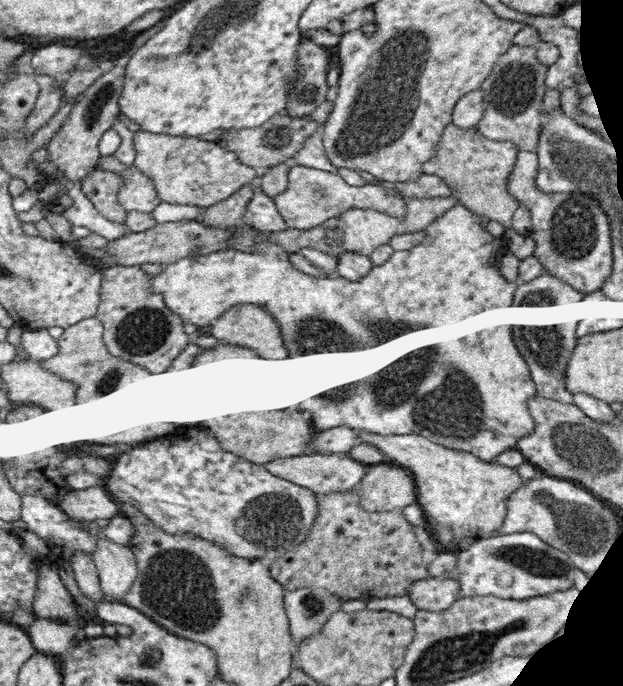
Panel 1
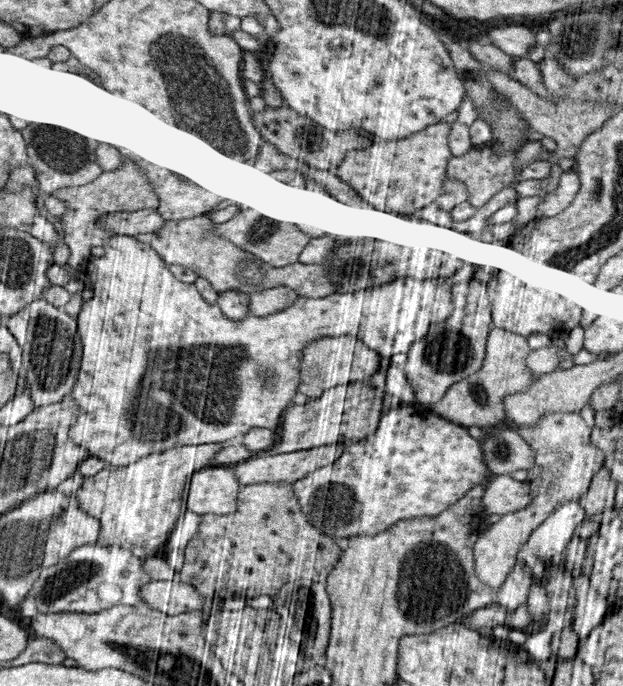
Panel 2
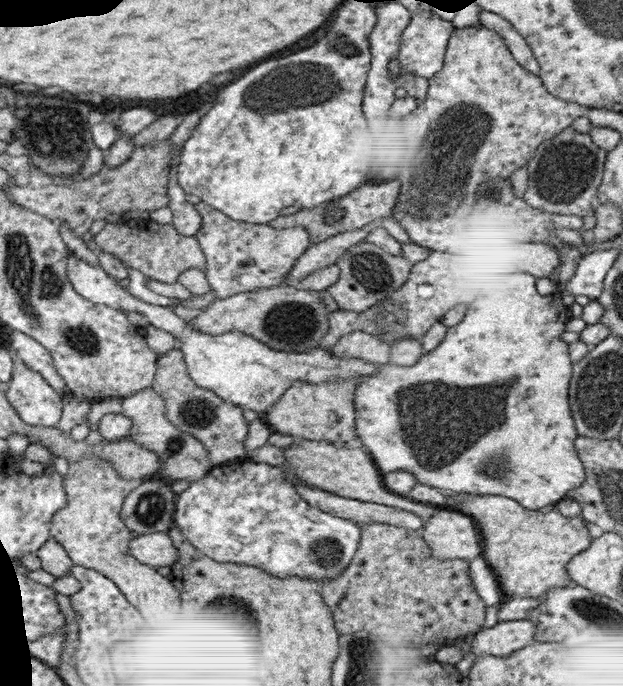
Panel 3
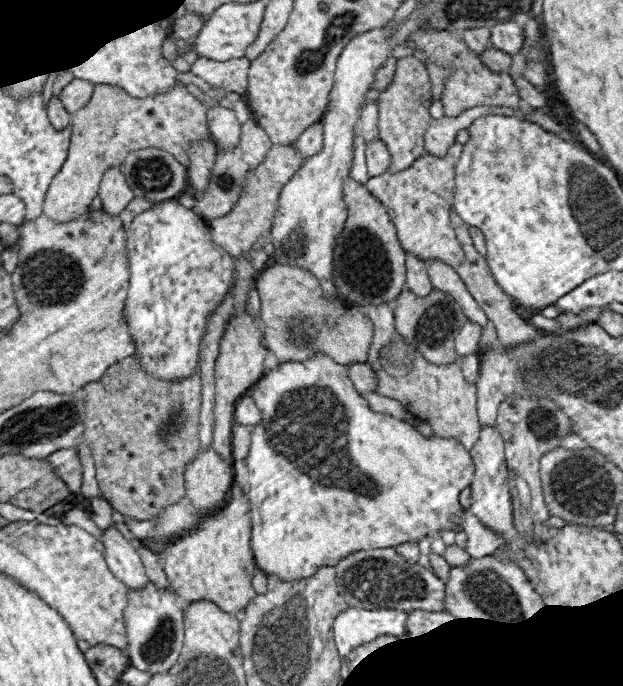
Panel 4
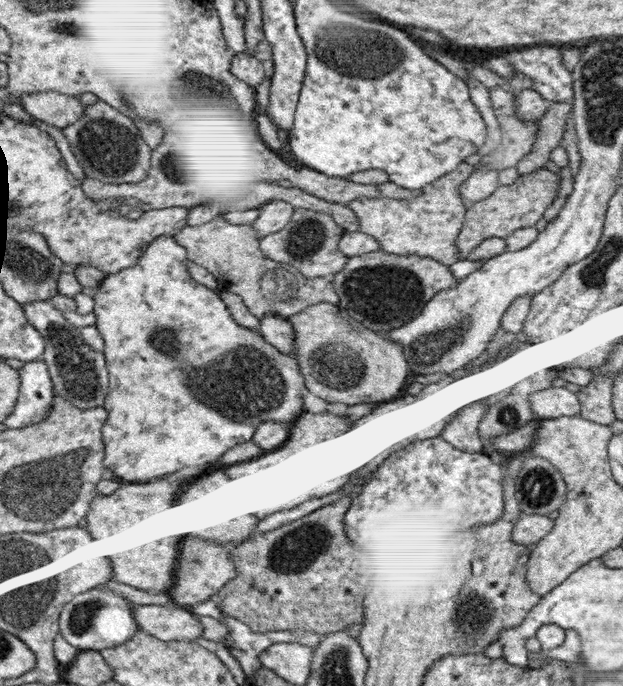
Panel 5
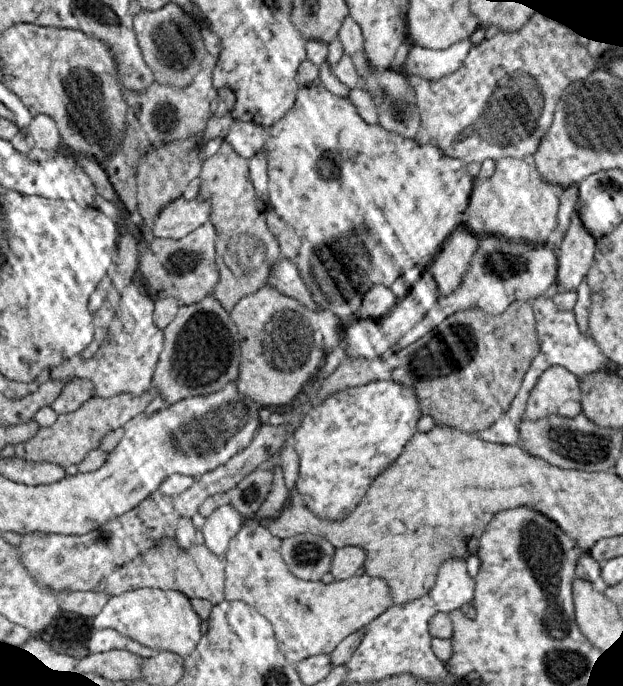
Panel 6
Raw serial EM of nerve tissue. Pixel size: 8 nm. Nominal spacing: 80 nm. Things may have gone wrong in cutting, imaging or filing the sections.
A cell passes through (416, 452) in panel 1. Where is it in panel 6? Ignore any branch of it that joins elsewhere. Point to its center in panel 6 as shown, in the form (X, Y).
(515, 204)

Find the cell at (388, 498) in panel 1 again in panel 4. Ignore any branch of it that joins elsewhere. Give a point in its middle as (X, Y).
(207, 479)

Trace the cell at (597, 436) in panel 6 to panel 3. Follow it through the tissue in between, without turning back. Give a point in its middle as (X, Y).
(362, 674)

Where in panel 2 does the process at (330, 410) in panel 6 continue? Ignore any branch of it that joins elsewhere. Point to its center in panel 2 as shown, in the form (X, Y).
(416, 464)

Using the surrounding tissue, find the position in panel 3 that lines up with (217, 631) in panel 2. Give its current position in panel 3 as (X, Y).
(451, 682)

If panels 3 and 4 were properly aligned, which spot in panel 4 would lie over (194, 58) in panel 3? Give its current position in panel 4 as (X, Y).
(599, 102)

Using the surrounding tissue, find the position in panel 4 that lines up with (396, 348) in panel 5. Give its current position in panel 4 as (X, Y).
(306, 268)

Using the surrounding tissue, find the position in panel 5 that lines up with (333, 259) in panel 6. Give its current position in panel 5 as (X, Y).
(242, 372)

